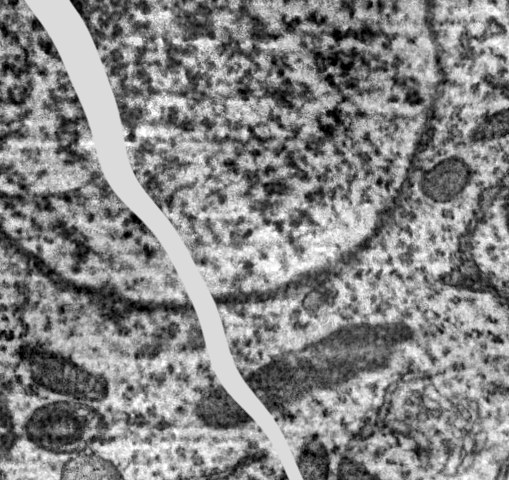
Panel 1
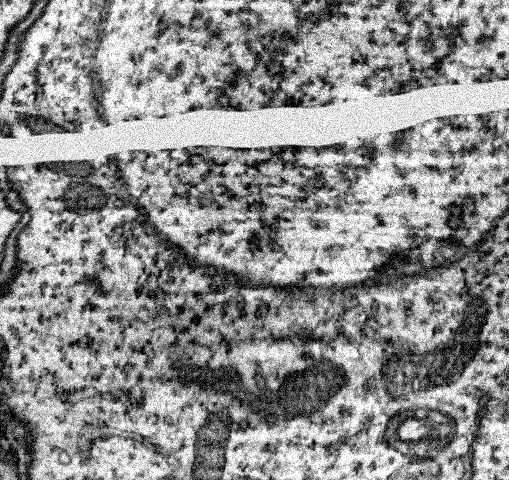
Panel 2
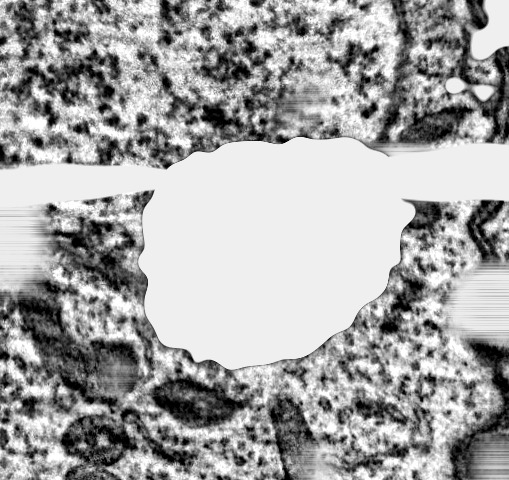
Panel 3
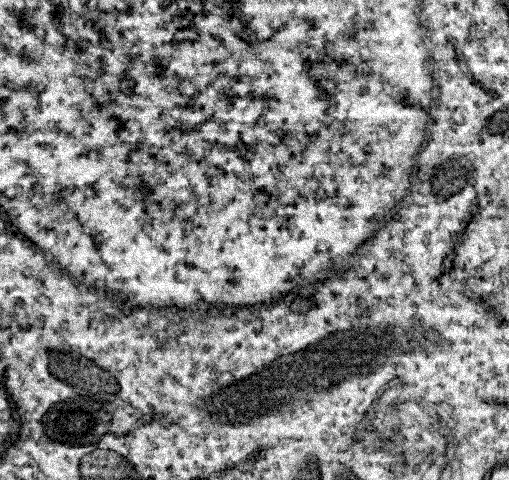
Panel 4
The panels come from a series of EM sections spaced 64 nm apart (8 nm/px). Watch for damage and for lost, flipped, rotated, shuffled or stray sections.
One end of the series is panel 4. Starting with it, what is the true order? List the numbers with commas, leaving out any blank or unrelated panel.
4, 1, 2, 3

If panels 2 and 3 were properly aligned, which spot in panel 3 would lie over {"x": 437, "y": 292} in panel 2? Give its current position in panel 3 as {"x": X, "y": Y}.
{"x": 72, "y": 290}

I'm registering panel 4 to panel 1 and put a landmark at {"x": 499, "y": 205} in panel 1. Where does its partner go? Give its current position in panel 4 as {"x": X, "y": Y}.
{"x": 496, "y": 206}

